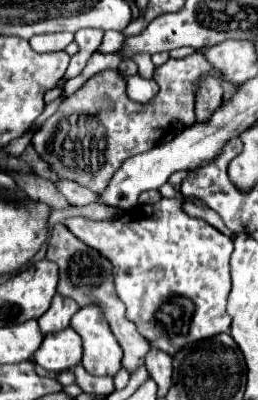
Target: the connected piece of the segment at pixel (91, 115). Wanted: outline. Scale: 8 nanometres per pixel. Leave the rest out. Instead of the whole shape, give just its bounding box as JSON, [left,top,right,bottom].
[31,53,209,193]

